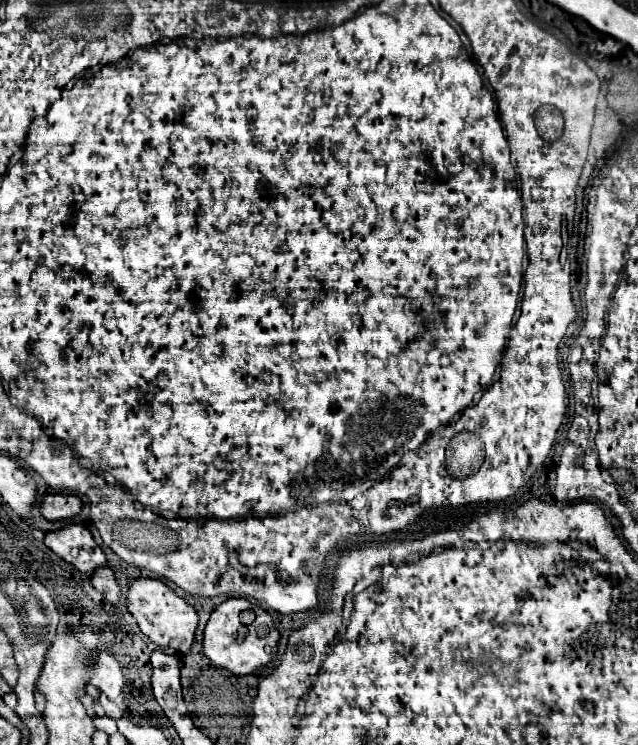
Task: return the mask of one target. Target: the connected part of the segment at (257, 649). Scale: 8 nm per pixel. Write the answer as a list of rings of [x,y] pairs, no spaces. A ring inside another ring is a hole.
[[[229,598],[225,602],[221,602],[213,612],[211,618],[205,626],[203,632],[203,652],[205,656],[219,668],[225,668],[237,676],[245,676],[245,674],[253,674],[259,668],[263,668],[273,654],[277,652],[277,642],[279,642],[279,632],[273,626],[271,616],[261,610],[259,606],[243,600],[243,598]],[[243,610],[253,610],[255,612],[255,622],[249,626],[243,626],[239,622],[239,614]]]

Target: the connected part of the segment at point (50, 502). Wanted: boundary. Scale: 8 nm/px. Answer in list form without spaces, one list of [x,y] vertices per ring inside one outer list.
[[[45,494],[41,498],[41,514],[45,520],[63,520],[79,514],[81,500],[75,494]]]

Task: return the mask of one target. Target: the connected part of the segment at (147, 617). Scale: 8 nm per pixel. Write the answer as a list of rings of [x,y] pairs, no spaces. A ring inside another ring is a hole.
[[[137,578],[127,590],[127,610],[133,614],[139,630],[151,638],[159,648],[173,648],[181,654],[189,652],[195,640],[195,628],[199,622],[197,612],[183,598],[179,598],[169,586],[153,578]]]

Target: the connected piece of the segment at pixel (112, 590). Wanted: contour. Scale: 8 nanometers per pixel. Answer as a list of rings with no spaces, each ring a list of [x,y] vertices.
[[[99,566],[93,576],[91,576],[91,584],[97,592],[103,594],[105,602],[117,602],[121,598],[121,590],[119,590],[119,584],[113,576],[113,570],[107,568],[107,566]]]

